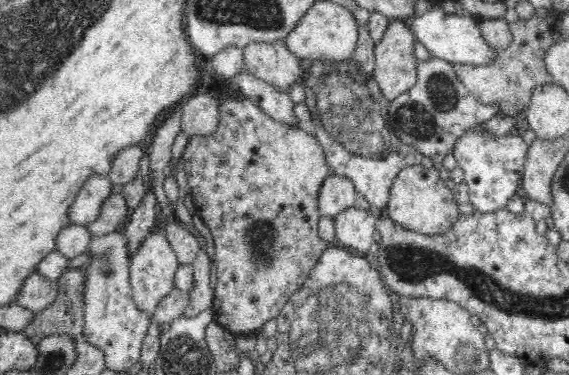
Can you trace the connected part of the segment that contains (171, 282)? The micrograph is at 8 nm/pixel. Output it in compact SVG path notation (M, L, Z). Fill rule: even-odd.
M155 227L140 247L136 249L135 254L131 256L130 270L130 285L134 292L133 300L139 310L150 314L152 318L155 316L155 310L159 308L159 303L176 288L175 273L178 269L178 258L171 248L165 232Z

